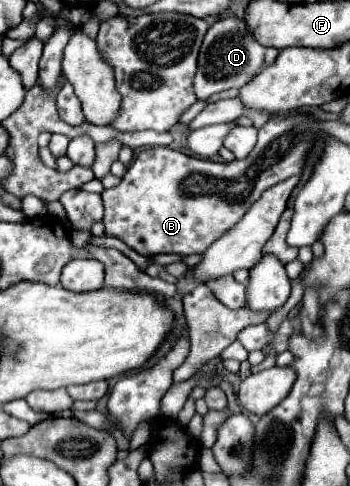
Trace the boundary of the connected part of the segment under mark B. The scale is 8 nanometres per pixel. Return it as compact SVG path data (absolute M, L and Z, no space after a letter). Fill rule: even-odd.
M300 110L270 118L258 130L258 142L254 150L244 160L234 160L234 162L212 162L204 158L194 158L170 146L156 146L156 148L146 148L138 152L132 166L128 166L128 172L124 174L122 182L102 192L106 236L120 238L142 256L148 256L148 254L154 256L162 252L188 256L194 252L204 252L216 238L220 238L228 228L232 228L246 214L246 210L260 198L260 194L266 188L294 174L302 174L306 158L314 148L314 142L318 140L318 136L322 134L320 122L322 120L318 120L314 114L300 112Z

